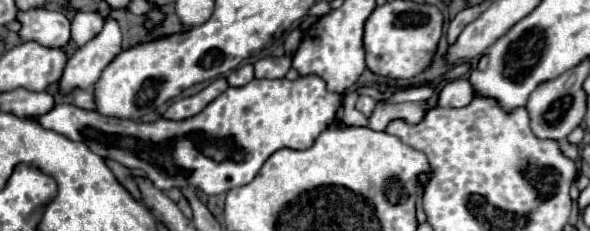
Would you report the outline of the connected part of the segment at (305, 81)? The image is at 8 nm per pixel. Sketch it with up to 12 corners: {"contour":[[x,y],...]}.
{"contour":[[319,76],[227,88],[187,120],[57,104],[35,120],[155,188],[221,194],[305,150],[341,96]]}

